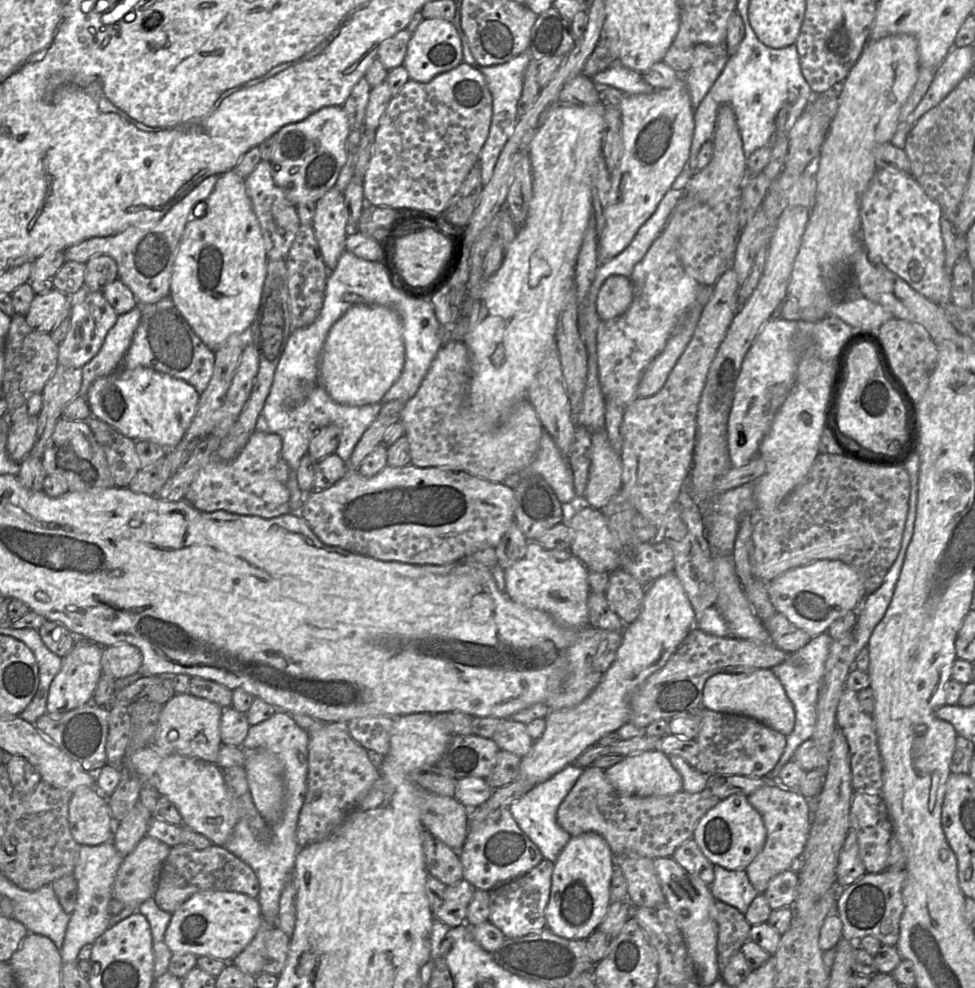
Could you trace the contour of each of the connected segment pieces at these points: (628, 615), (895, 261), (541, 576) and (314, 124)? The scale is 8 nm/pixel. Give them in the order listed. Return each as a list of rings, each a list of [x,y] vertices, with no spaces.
[[[619,568],[610,574],[605,595],[610,608],[628,625],[641,612],[645,588],[626,570]]]
[[[878,168],[870,180],[860,205],[862,243],[869,260],[883,264],[915,291],[938,305],[951,301],[952,275],[945,268],[945,249],[941,234],[940,205],[929,197],[911,174],[901,170]]]
[[[528,541],[523,557],[503,571],[505,592],[513,601],[548,613],[562,626],[580,629],[589,625],[589,570],[570,550],[547,549]]]
[[[343,106],[323,107],[304,120],[282,127],[276,134],[272,177],[295,206],[316,202],[333,188],[347,159],[350,125]]]

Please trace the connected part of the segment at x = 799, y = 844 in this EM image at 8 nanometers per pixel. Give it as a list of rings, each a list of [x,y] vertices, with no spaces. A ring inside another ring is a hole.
[[[779,784],[766,785],[748,796],[750,804],[761,815],[767,837],[762,851],[746,868],[748,878],[759,894],[764,894],[769,882],[778,874],[790,870],[793,861],[802,856],[812,825],[811,801],[797,790]]]

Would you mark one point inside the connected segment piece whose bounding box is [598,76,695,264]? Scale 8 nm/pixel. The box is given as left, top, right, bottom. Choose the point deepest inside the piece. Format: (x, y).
(657, 128)

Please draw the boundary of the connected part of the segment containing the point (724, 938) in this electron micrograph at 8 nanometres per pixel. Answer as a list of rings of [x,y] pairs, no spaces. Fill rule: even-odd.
[[[716,900],[714,904],[715,920],[718,926],[717,955],[721,971],[730,958],[750,940],[751,925],[735,907]]]

